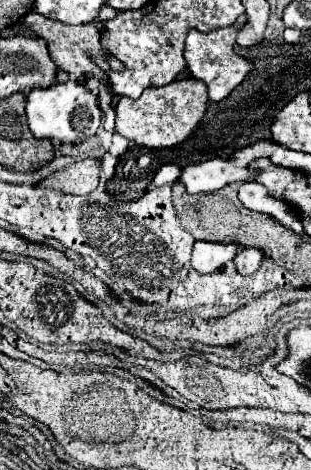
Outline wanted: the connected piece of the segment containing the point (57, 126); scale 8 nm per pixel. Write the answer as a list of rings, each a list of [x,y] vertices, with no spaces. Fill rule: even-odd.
[[[67,80],[63,84],[55,82],[49,88],[35,88],[27,96],[27,120],[35,138],[47,138],[53,142],[73,144],[89,136],[95,136],[101,124],[103,112],[99,108],[97,96],[91,94],[81,80]]]

